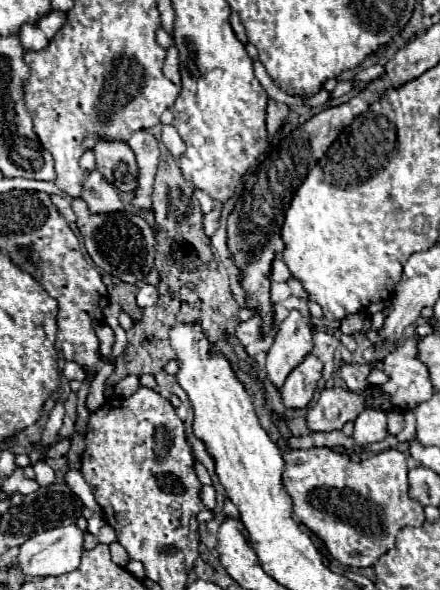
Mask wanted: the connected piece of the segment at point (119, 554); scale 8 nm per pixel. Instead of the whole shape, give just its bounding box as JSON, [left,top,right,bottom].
[109,541,129,567]

